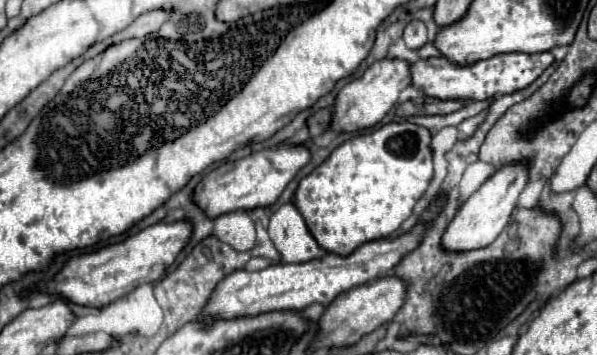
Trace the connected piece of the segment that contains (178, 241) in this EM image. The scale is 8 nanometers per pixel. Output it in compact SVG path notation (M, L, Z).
M184 218L176 222L158 222L154 226L144 228L138 234L128 236L124 242L110 244L90 254L72 256L52 282L40 284L38 288L48 290L50 294L60 294L74 304L102 308L126 296L130 290L134 290L144 282L160 280L168 270L168 266L172 266L176 256L184 250L188 240L190 240L190 220Z

